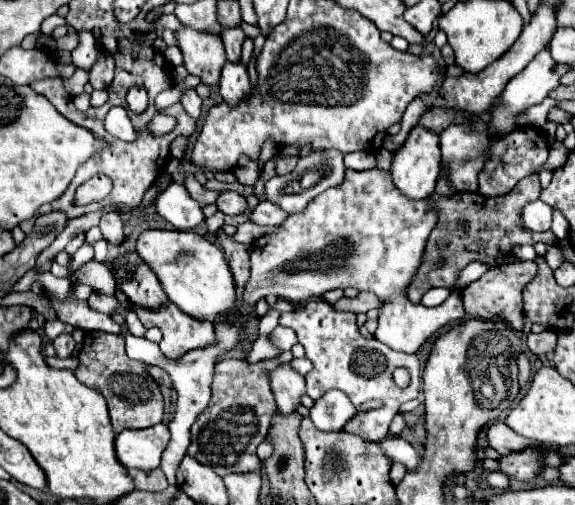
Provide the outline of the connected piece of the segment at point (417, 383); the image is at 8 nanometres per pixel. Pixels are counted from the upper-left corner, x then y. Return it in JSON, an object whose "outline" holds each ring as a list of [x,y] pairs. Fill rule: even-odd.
{"outline":[[[312,299],[308,305],[298,313],[282,313],[280,325],[290,327],[298,335],[298,343],[306,349],[306,357],[312,361],[314,369],[306,375],[306,393],[312,399],[320,399],[328,389],[340,389],[344,391],[354,405],[360,405],[368,399],[382,399],[384,407],[376,411],[364,411],[356,413],[344,429],[350,433],[358,433],[364,439],[382,439],[388,433],[388,425],[398,413],[398,405],[404,401],[416,399],[422,385],[422,372],[420,370],[420,359],[416,355],[408,353],[398,353],[390,347],[386,347],[380,341],[370,341],[364,339],[358,331],[356,315],[348,311],[336,311],[332,309],[330,303],[322,299]],[[396,367],[406,367],[410,369],[412,381],[406,389],[400,389],[392,381],[392,371]]]}

